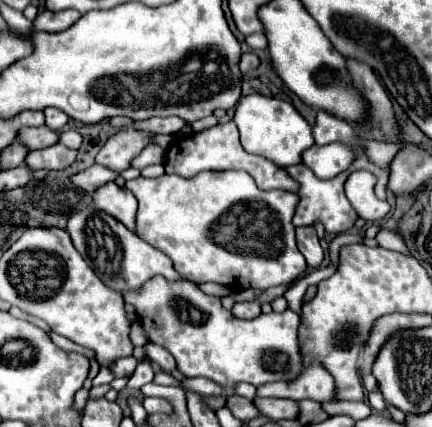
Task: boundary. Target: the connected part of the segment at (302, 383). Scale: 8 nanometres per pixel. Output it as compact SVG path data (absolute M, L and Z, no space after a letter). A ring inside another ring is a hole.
M317 362L317 364L311 364L311 368L307 368L305 372L301 372L297 380L262 385L257 388L256 394L262 398L287 398L295 401L316 399L321 403L324 399L333 399L335 386L329 372L323 370L323 366Z

